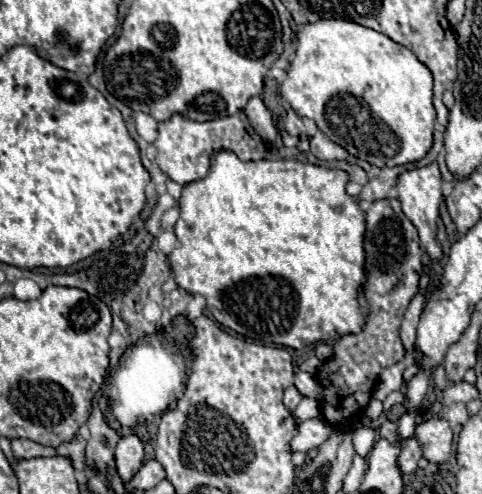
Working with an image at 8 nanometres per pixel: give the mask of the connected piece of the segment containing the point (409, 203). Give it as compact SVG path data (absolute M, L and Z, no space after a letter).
M430 164L424 168L416 168L416 170L406 170L404 174L398 176L398 200L402 202L402 210L404 214L410 218L410 222L416 226L418 234L420 234L420 246L426 250L428 258L432 262L440 262L442 260L442 248L438 244L438 218L440 218L440 204L442 204L442 176L438 170L438 164Z

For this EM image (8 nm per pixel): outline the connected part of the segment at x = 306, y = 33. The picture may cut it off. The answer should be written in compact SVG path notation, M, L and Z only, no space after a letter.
M320 20L298 32L296 58L290 64L288 78L280 86L280 94L298 116L312 118L332 142L378 168L418 162L434 144L436 110L432 104L432 72L412 50L350 20Z

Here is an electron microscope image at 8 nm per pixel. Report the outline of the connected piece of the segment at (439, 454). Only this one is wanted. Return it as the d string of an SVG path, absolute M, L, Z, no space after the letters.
M432 418L416 426L416 436L420 440L424 458L430 464L444 464L452 452L452 430L446 420Z

